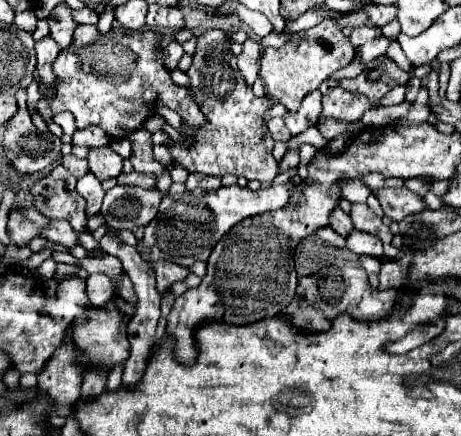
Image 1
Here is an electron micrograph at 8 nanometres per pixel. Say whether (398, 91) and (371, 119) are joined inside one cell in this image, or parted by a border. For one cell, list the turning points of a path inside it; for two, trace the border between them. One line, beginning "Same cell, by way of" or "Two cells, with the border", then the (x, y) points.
Two cells, with the border (379, 105), (395, 106), (405, 101)

